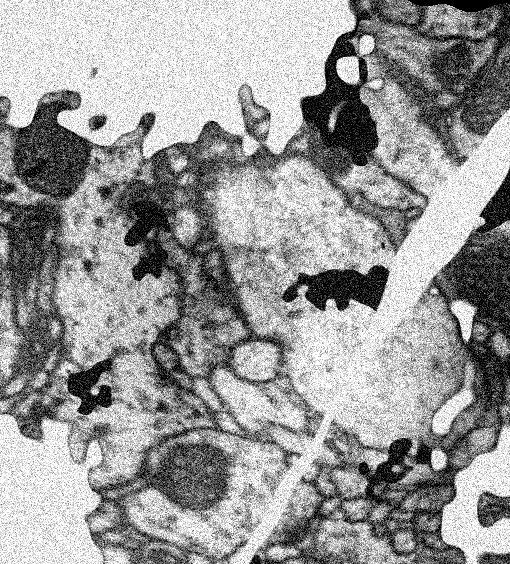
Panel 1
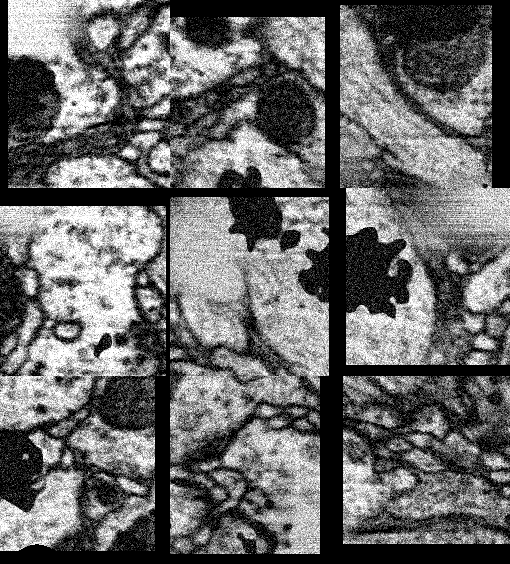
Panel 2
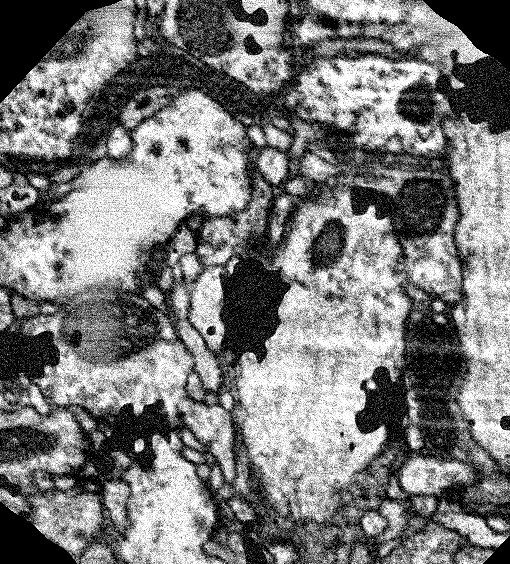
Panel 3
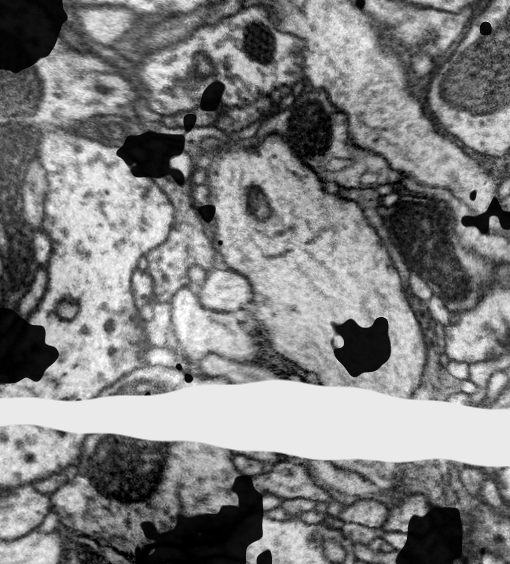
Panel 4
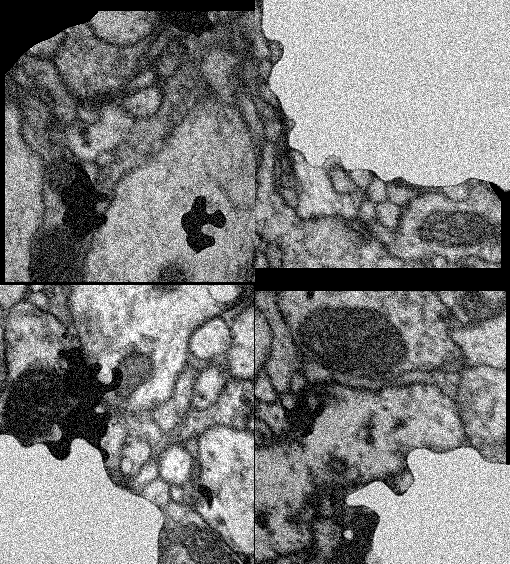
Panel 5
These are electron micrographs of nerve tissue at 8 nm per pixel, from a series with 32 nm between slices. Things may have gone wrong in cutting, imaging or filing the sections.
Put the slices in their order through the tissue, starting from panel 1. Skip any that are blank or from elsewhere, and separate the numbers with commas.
1, 4, 2, 3, 5

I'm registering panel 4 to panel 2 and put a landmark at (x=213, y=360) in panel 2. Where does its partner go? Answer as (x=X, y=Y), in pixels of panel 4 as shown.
(x=199, y=366)

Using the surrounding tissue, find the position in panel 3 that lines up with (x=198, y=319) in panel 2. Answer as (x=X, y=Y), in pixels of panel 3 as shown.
(x=202, y=300)

